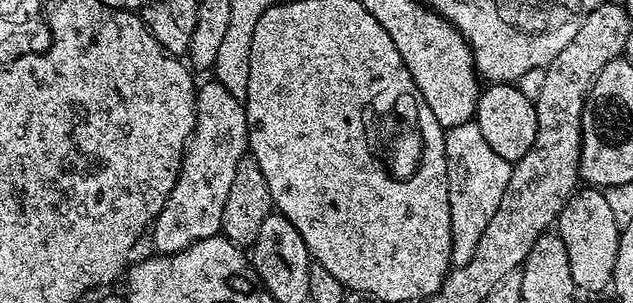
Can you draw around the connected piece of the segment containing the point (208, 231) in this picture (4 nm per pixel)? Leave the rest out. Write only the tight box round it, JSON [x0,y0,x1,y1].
[149,80,248,256]

